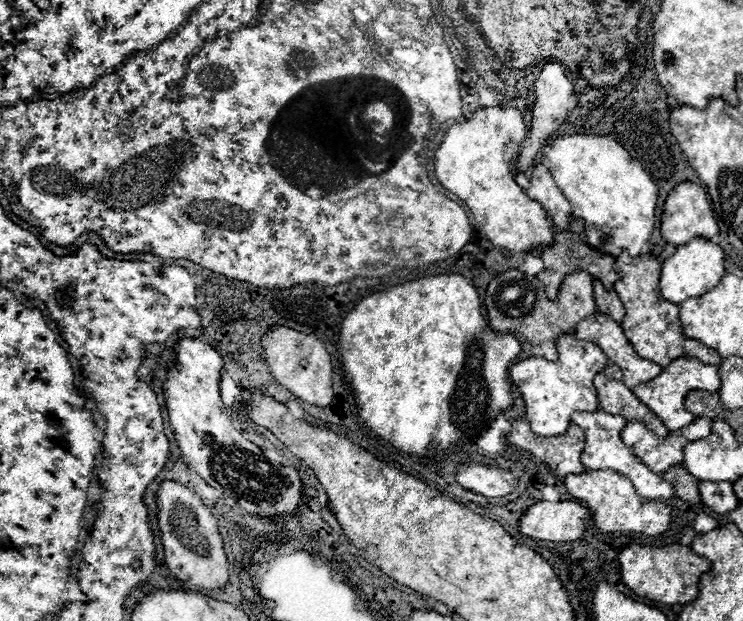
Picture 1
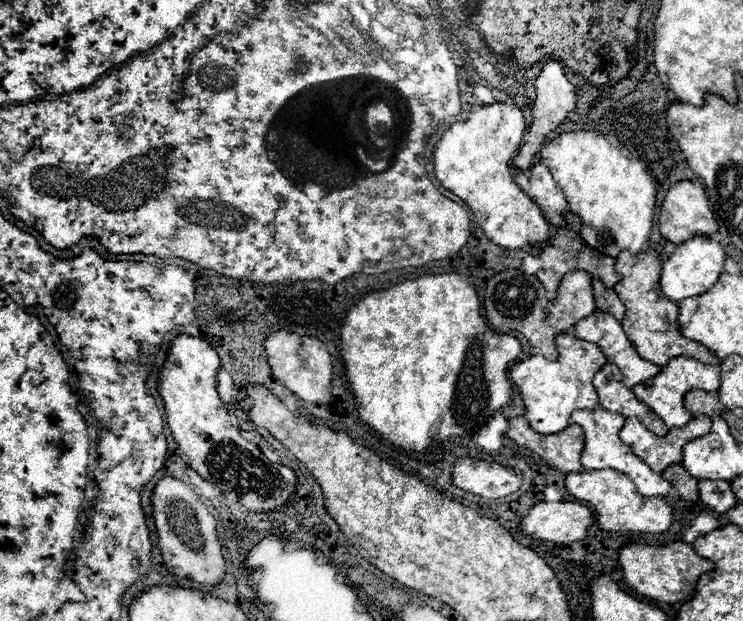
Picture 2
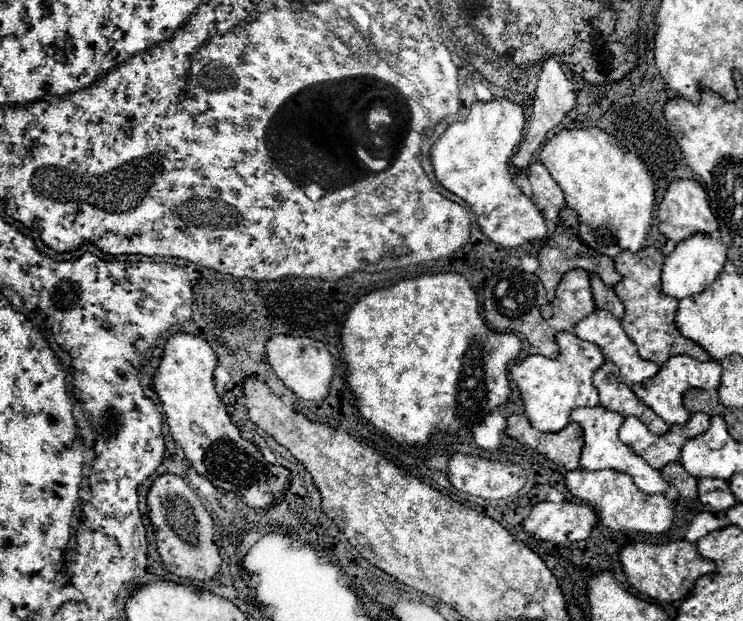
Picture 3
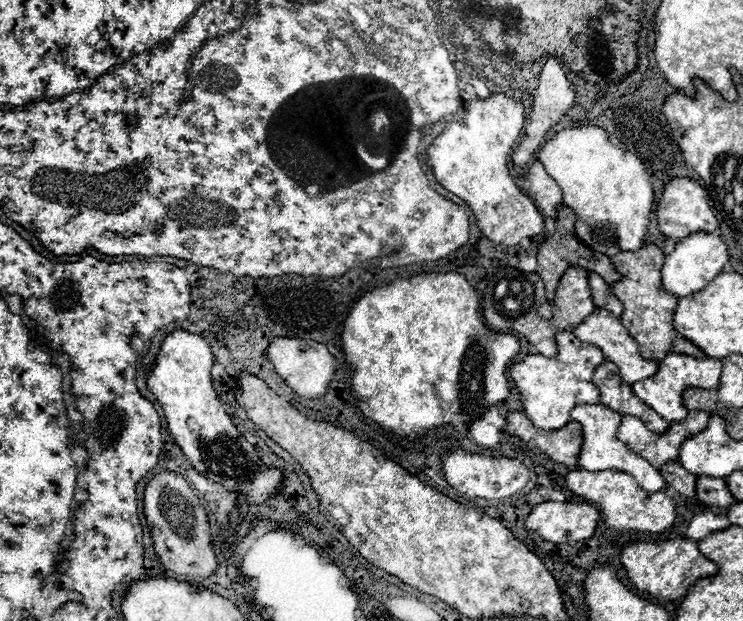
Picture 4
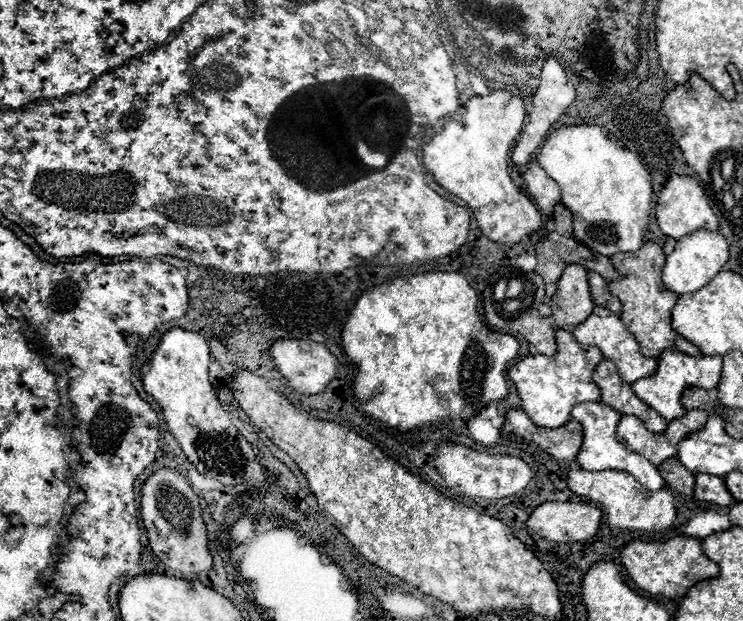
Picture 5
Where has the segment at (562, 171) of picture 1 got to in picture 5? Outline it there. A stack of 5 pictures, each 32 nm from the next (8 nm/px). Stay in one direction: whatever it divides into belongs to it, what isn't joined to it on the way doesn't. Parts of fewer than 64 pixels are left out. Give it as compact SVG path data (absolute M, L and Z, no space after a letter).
M570 124L552 130L552 134L546 136L542 148L538 150L536 160L544 168L544 172L560 186L560 200L574 214L572 228L576 240L580 240L584 246L592 248L602 256L610 256L618 252L636 252L642 246L644 232L648 226L648 216L652 210L650 174L640 162L640 158L632 154L620 140L612 138L606 128L596 124L592 126Z

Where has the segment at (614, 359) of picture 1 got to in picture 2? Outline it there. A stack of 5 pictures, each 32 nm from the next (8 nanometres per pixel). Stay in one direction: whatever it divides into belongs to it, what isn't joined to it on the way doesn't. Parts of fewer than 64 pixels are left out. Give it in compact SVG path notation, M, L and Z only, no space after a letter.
M596 310L592 316L580 320L574 326L574 336L580 338L580 340L586 340L586 342L594 342L596 346L600 346L602 352L604 352L604 356L606 356L606 360L612 362L612 364L616 364L620 368L622 382L628 388L632 388L632 386L636 386L636 384L640 384L644 380L650 380L650 378L654 378L660 372L660 366L658 364L652 364L652 362L648 362L648 360L644 360L644 358L638 356L634 344L628 340L626 332L622 330L622 324L612 314L608 314L608 312Z

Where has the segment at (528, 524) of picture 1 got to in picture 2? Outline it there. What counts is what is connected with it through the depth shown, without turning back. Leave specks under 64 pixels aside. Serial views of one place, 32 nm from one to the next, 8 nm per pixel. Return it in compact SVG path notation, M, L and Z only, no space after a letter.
M538 502L522 520L522 530L546 542L576 542L586 538L592 524L594 514L584 504Z

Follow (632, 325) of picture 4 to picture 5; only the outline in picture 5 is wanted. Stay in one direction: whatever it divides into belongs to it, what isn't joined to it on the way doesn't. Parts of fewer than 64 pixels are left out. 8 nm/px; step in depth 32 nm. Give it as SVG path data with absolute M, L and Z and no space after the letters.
M652 240L644 242L642 248L636 252L620 252L620 254L610 256L610 262L622 274L622 278L610 282L608 288L622 302L620 318L624 320L626 328L636 336L642 348L642 354L646 358L658 358L662 350L674 350L674 352L684 352L688 356L700 356L700 350L694 344L680 338L678 332L672 330L670 314L678 296L662 284L664 258L666 254L662 252L662 246L654 244Z

